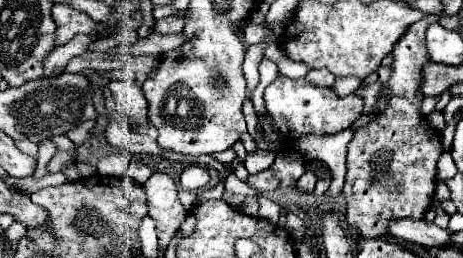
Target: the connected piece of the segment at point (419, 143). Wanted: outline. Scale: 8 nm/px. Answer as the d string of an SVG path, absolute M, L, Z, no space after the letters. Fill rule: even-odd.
M424 18L414 22L404 36L396 42L394 54L394 74L390 78L392 98L384 112L378 114L376 122L354 132L352 142L348 144L348 172L344 184L347 224L356 225L365 239L386 235L388 218L392 216L410 216L422 218L428 206L432 204L436 188L436 160L444 152L438 132L428 128L424 116L420 116L420 72L422 64L428 62L424 50L424 32L430 22ZM414 70L418 80L414 84Z

